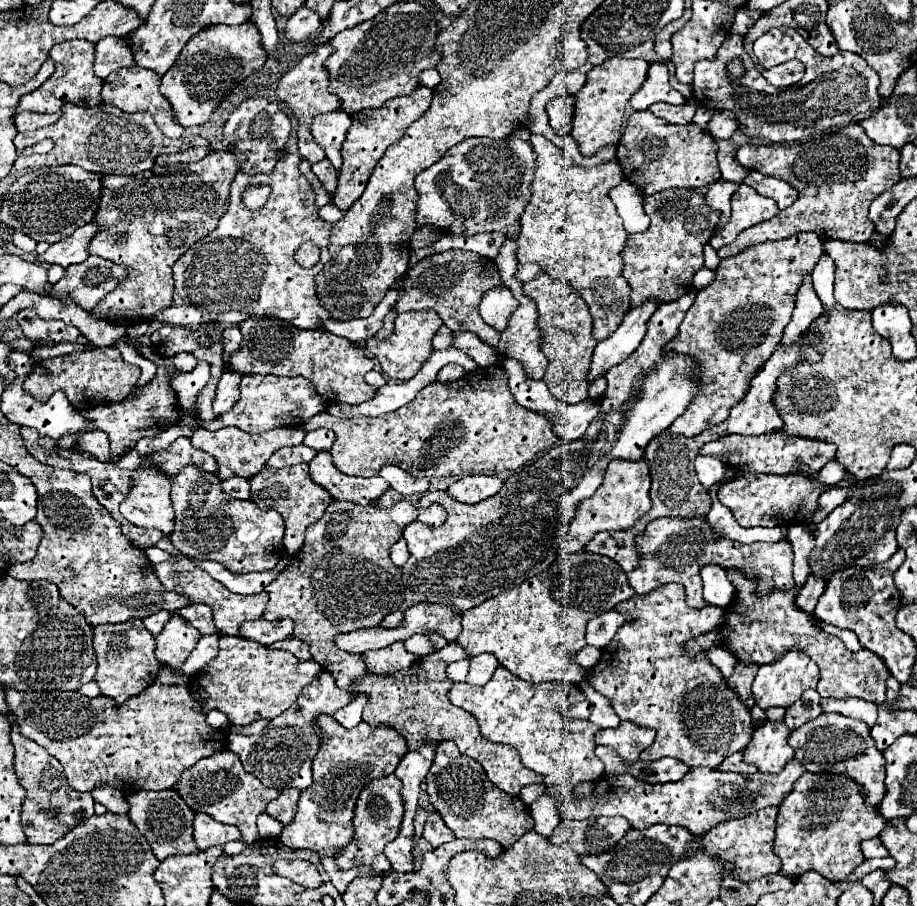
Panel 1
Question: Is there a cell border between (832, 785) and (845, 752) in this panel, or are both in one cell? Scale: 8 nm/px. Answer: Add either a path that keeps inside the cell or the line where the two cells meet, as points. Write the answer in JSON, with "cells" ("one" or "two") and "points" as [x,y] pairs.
{"cells":"two","points":[[805,771],[816,774],[828,773],[847,776],[865,794],[864,802],[868,806],[878,809]]}

